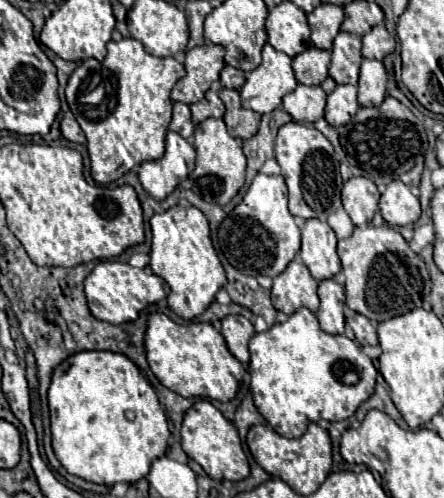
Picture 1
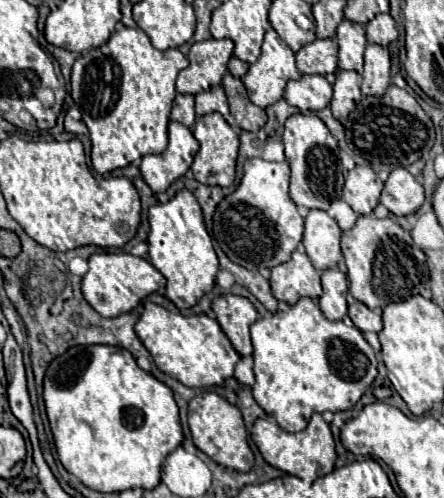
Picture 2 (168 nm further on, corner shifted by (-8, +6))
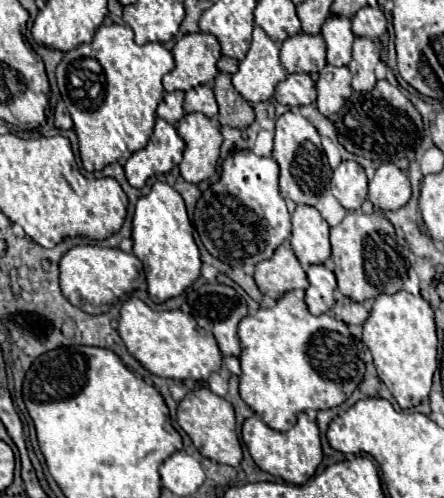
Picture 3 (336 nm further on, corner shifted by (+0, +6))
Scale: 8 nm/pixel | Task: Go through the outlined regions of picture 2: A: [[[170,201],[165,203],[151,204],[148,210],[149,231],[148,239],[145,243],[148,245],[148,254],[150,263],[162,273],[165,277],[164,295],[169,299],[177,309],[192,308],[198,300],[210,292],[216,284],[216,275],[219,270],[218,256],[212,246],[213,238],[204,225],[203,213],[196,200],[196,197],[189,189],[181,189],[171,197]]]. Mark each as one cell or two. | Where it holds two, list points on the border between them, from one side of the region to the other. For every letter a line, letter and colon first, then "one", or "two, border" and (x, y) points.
A: one

